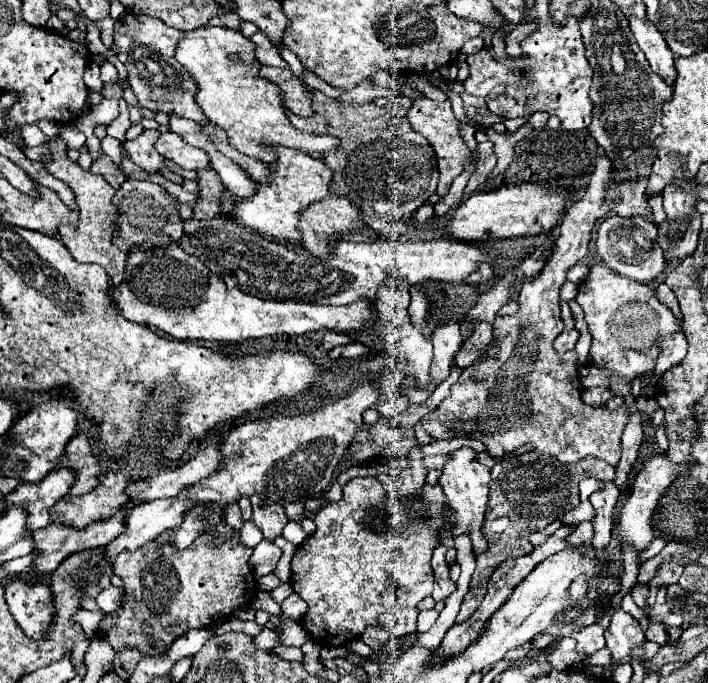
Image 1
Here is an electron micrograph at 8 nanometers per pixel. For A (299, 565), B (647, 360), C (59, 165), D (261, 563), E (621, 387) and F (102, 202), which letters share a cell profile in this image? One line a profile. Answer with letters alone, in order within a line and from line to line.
A
B E
C F
D

